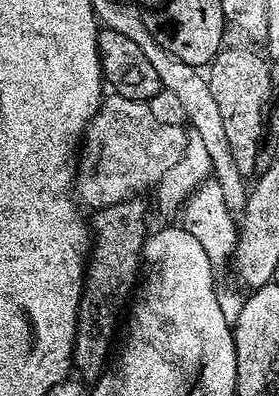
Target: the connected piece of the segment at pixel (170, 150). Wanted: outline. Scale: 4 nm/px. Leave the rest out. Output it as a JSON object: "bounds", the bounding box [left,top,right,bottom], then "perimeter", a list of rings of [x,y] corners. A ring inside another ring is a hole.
{"bounds":[77,94,187,208],"perimeter":[[[110,94],[90,121],[85,132],[83,159],[77,183],[95,188],[96,208],[121,204],[137,192],[156,186],[165,173],[179,161],[186,149],[187,133],[179,125],[161,124],[149,114],[146,102],[127,100]]]}

